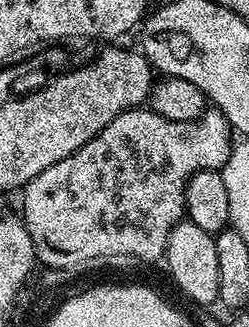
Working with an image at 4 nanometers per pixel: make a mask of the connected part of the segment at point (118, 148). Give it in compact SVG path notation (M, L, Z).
M147 107L131 109L118 115L118 119L114 119L106 127L102 127L102 131L98 131L98 135L94 135L94 139L90 139L90 143L86 143L81 149L74 151L74 155L62 159L62 163L54 163L54 167L46 167L46 171L42 171L30 184L24 186L22 198L28 204L28 221L31 224L32 234L36 237L34 242L36 242L35 249L38 250L38 256L44 257L44 264L50 267L77 265L81 258L87 258L92 263L98 262L99 257L137 257L140 261L156 261L160 257L161 260L168 251L170 231L179 221L185 220L188 181L195 173L203 169L217 171L223 169L226 159L230 159L233 144L232 124L228 122L226 115L222 115L220 110L215 107L205 108L203 115L193 121L162 119L162 115L158 115L153 109Z

